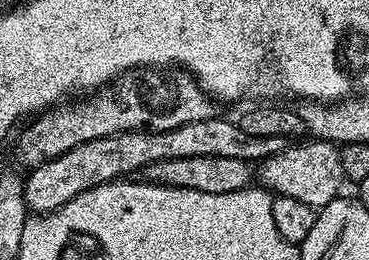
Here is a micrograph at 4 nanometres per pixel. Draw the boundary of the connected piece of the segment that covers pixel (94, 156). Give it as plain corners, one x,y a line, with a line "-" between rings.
214,117
204,119
203,122
188,123
185,126
176,127
173,130
165,131
126,131
118,135
109,135
107,138
92,139
91,142
81,143
79,146
72,147
67,153
45,162
36,168
32,168
26,176
25,182
25,201
28,208
36,214
49,214
57,211
63,205
72,201
79,193
86,192
87,189
95,188
103,183
114,182
132,175
135,171
140,172
153,162
161,160
171,160
175,158
217,156
231,157
245,161
264,161
284,151
287,141
283,137
251,137
243,132
238,122
227,121

